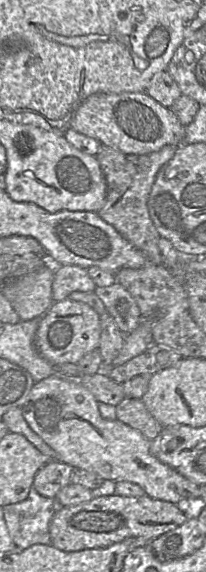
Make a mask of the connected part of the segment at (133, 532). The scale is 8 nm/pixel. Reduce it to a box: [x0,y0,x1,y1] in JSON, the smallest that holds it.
[50,495,188,552]

